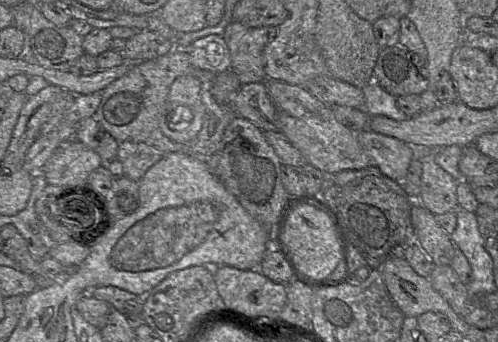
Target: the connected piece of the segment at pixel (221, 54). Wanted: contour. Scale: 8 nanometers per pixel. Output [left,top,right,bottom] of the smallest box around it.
[186,35,231,74]

